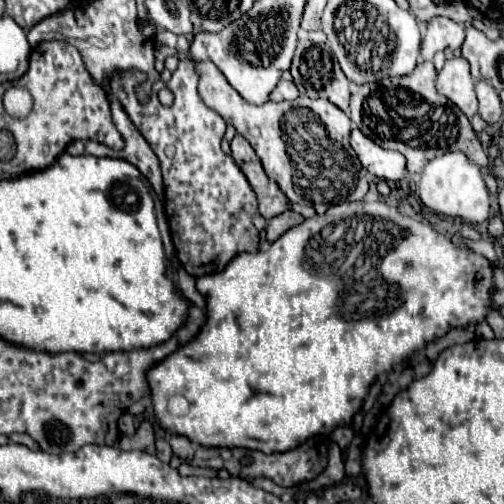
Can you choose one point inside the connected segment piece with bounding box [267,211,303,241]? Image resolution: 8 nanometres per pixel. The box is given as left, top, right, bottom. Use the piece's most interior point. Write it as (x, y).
(278, 225)

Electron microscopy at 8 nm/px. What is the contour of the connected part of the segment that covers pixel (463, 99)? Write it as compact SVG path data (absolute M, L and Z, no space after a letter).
M463 57L447 59L437 75L437 91L453 101L467 117L477 113L475 85L469 73L469 63Z

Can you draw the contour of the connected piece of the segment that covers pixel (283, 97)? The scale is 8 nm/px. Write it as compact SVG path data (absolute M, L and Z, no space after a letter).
M281 81L277 85L277 89L271 93L271 101L293 101L299 97L299 91L295 87L295 83L291 81Z

